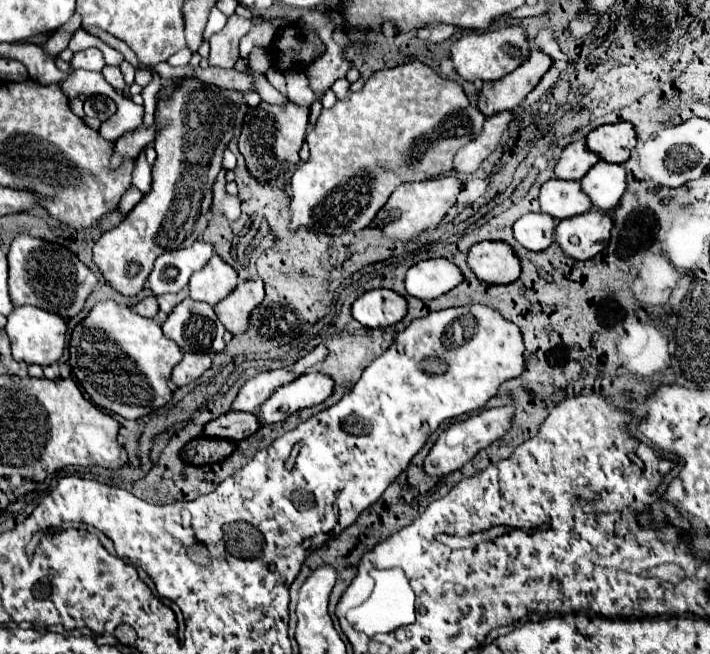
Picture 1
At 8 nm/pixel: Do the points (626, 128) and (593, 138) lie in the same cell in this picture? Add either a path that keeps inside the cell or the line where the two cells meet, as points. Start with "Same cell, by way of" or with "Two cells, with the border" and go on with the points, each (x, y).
Same cell, by way of (620, 133)

